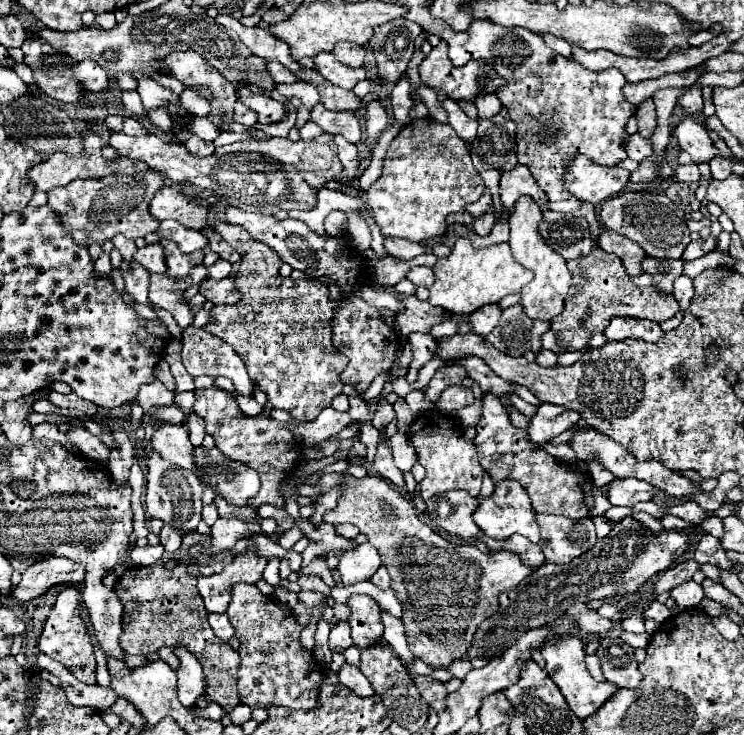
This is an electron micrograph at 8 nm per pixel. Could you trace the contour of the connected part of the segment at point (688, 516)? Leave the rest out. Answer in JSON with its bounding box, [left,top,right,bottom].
[669,503,713,523]

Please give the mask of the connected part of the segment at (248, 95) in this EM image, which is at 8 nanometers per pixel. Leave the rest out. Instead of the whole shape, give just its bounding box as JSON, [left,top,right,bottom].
[239,85,285,123]

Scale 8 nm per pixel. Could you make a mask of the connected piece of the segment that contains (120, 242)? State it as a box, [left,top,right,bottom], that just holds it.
[113,235,137,259]

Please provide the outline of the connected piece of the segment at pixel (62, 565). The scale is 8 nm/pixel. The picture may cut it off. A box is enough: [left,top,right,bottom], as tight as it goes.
[13,557,85,603]

